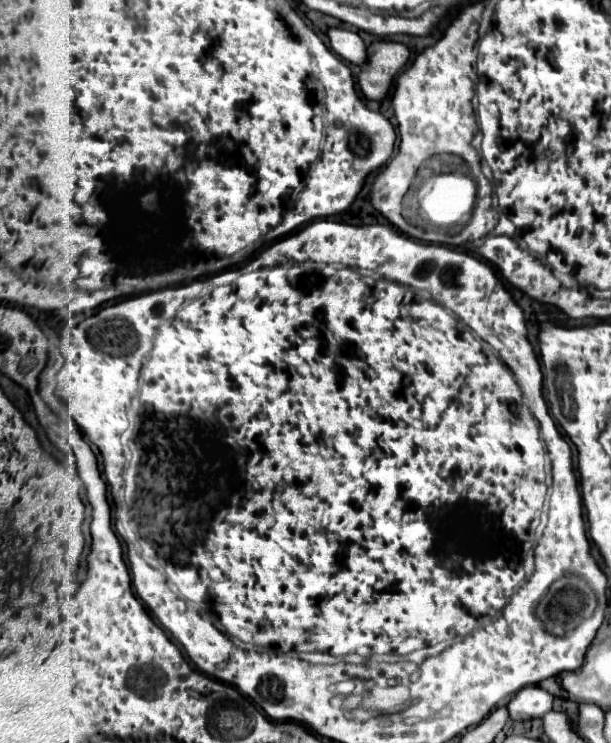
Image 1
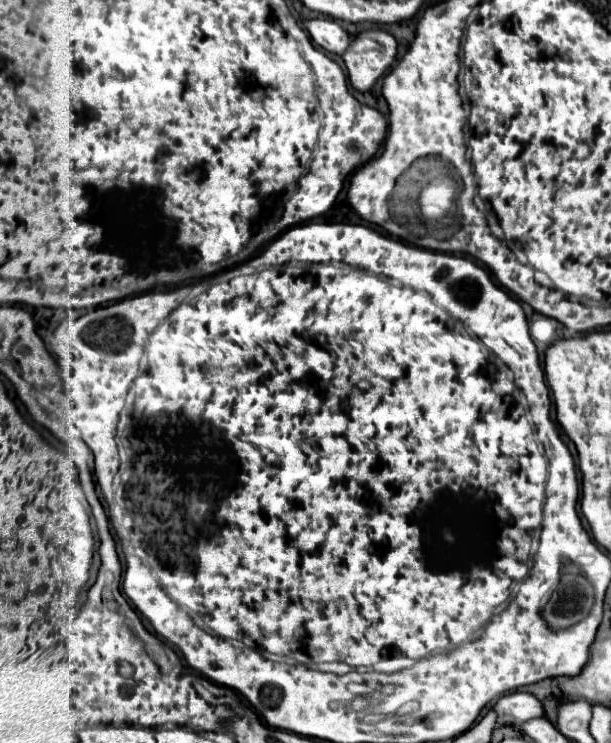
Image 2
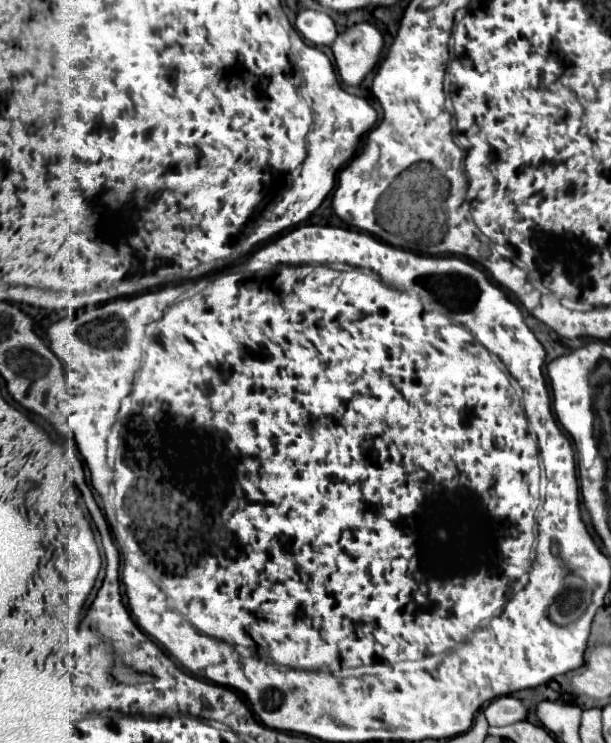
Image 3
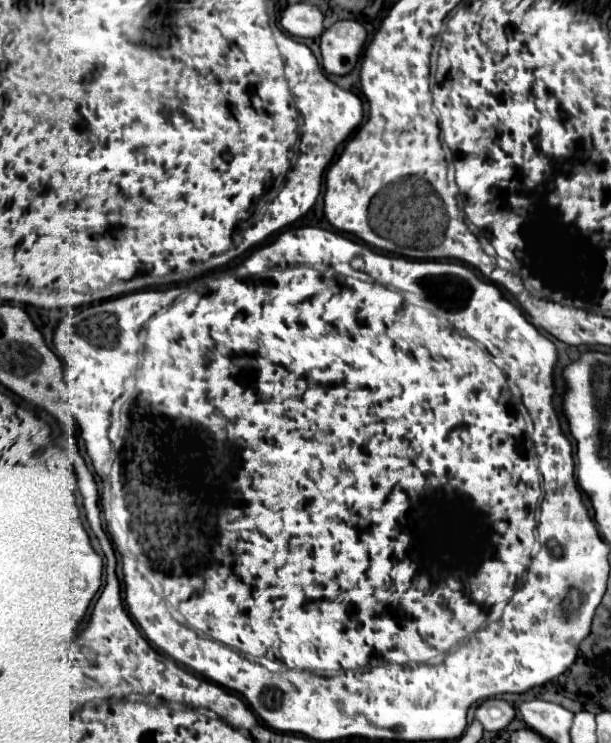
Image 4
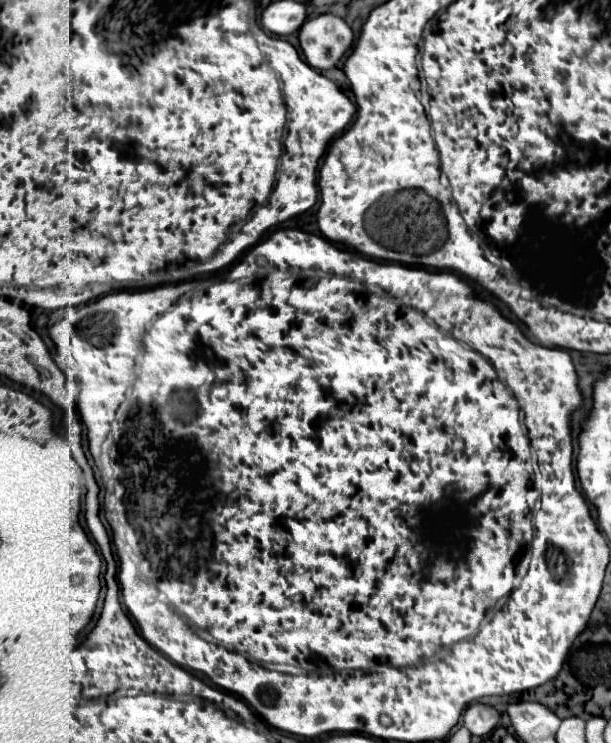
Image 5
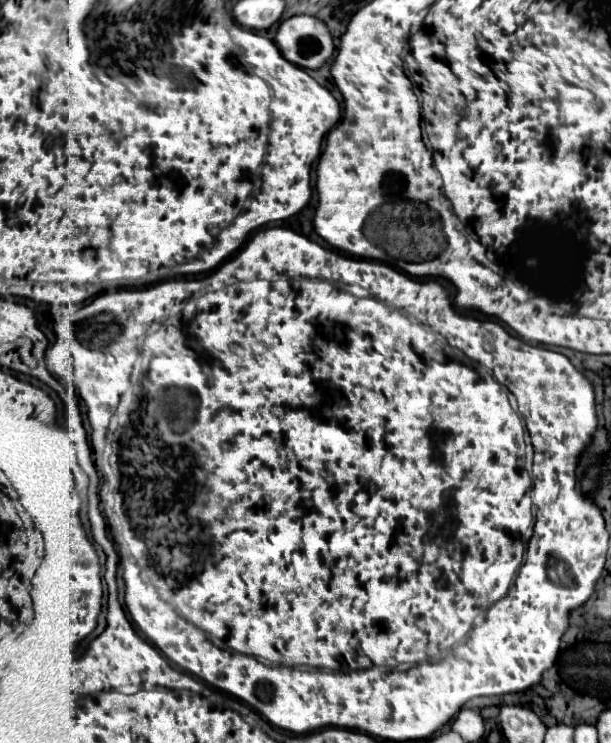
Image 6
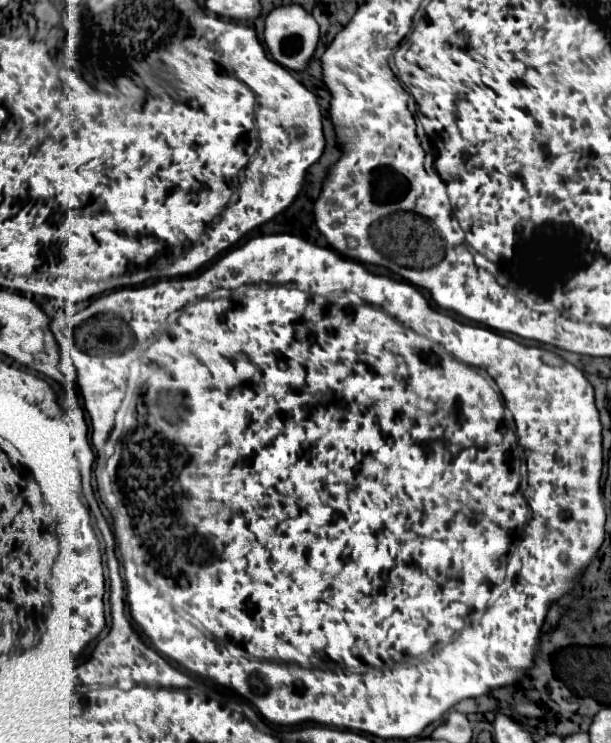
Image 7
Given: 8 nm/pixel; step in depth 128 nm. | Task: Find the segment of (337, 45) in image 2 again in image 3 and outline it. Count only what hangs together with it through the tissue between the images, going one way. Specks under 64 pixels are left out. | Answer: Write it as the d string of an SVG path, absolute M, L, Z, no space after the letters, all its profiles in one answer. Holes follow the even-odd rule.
M300 10L296 14L294 22L296 30L314 44L332 44L332 40L338 36L334 20L322 12L322 10Z

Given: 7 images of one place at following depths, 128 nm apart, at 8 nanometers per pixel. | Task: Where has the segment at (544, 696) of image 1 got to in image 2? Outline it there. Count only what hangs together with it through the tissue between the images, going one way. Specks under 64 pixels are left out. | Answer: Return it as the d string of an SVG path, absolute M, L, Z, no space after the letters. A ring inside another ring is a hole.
M514 692L514 694L502 696L496 702L494 712L498 714L498 722L506 724L506 726L522 724L526 720L540 718L544 714L542 702L526 692Z

